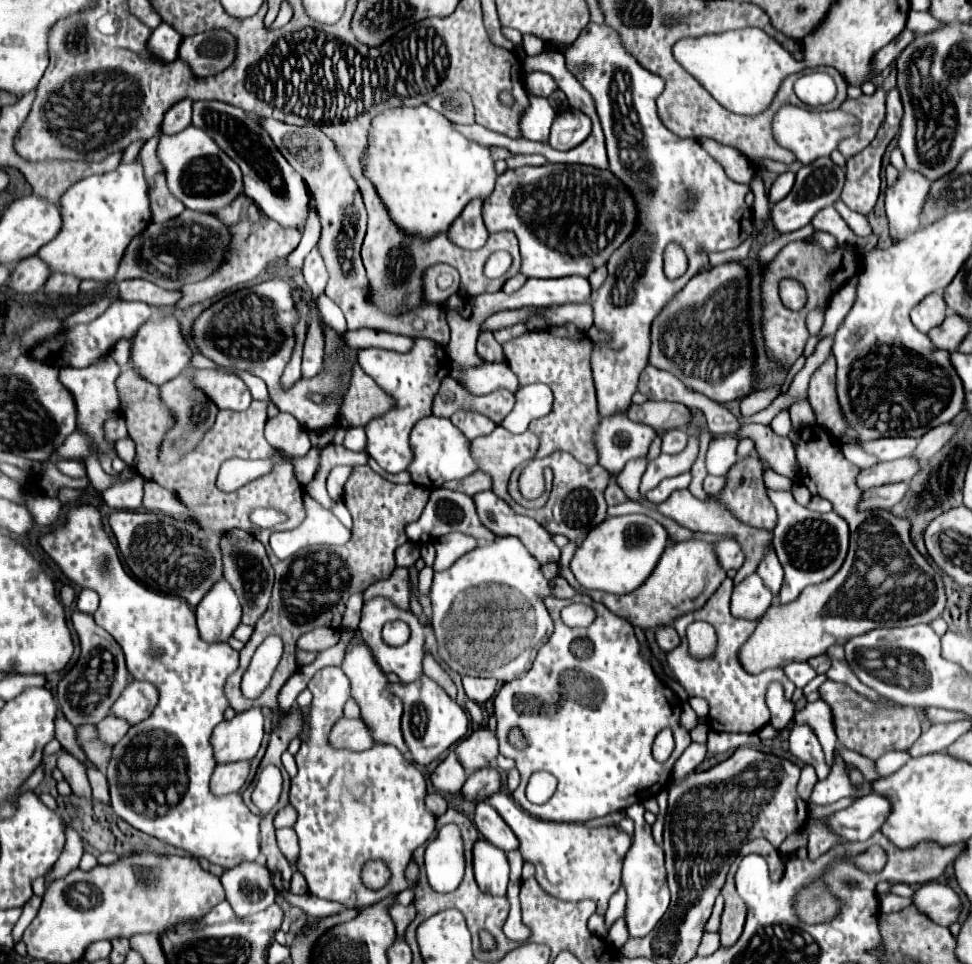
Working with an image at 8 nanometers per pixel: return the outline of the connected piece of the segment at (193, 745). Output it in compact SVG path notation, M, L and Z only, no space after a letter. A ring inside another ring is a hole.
M74 507L58 531L48 531L40 537L40 545L58 563L68 579L100 595L100 607L94 613L96 623L106 629L122 647L130 675L134 679L154 683L160 691L160 701L154 713L142 723L130 727L130 731L114 745L106 771L112 797L110 805L114 813L134 829L184 849L192 857L204 857L220 867L230 869L244 861L256 861L260 855L260 817L250 813L240 791L220 797L210 791L210 775L216 767L210 739L214 727L224 719L224 711L228 707L224 685L226 679L238 669L238 651L234 651L228 643L206 643L198 633L194 609L186 603L186 599L154 593L126 575L114 545L102 529L100 513L94 507Z

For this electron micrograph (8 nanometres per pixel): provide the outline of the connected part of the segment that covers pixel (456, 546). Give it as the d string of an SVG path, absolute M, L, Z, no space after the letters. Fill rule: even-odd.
M448 533L436 541L436 561L434 561L434 571L442 571L450 567L458 557L464 553L472 551L478 547L478 539L472 535L462 535L462 533Z

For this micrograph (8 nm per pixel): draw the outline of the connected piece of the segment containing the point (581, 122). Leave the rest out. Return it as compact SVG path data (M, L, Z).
M562 111L556 113L548 145L558 151L568 151L578 147L592 133L592 121L582 111Z

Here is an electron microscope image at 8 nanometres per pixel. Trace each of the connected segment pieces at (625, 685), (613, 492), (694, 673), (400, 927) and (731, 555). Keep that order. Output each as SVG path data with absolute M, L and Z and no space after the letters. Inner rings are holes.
M550 595L550 597L544 599L544 605L548 607L550 617L552 617L552 621L554 621L554 633L550 635L548 643L538 651L532 669L530 669L524 677L514 679L514 681L508 681L508 683L504 683L504 685L500 687L500 691L498 691L496 697L494 697L494 715L496 715L496 719L498 719L500 753L502 753L504 757L514 759L514 761L516 761L516 769L518 769L520 775L522 775L522 781L520 781L518 789L512 793L514 801L516 801L524 811L528 811L530 815L540 817L540 819L546 819L546 821L578 821L578 823L584 823L584 821L590 821L590 819L596 819L596 817L604 817L604 815L614 813L614 811L622 811L622 809L626 809L626 807L630 807L630 805L634 805L634 803L644 803L644 801L650 799L650 797L656 797L662 789L668 787L668 781L672 779L672 767L674 767L676 759L684 753L684 749L692 743L692 739L690 739L690 733L678 725L678 717L680 717L680 713L682 713L682 701L680 701L680 697L678 697L676 693L672 693L672 691L654 675L652 665L642 659L642 655L640 655L640 645L638 645L638 639L636 639L636 635L634 635L632 625L630 625L626 619L622 619L622 617L614 615L612 611L608 611L602 603L590 601L590 607L596 611L596 619L592 621L592 625L586 627L586 629L572 629L572 627L566 627L566 625L562 623L562 619L560 619L560 609L566 607L568 603L574 603L574 601L580 601L580 595L576 595L576 597L572 597L572 599L558 599L558 597L552 597L552 595ZM664 727L670 727L670 729L674 731L676 747L674 747L674 751L672 751L672 755L670 755L670 759L668 759L666 763L656 763L654 757L652 757L652 743L654 743L654 737L656 737ZM512 729L518 729L518 731L522 733L522 737L524 737L524 741L526 741L526 747L522 747L522 749L520 749L520 747L514 747L514 745L508 741L508 735L510 735ZM534 771L548 771L548 773L552 773L552 775L558 779L558 789L556 789L556 793L554 793L552 799L550 799L548 803L544 803L544 805L534 805L534 803L530 803L530 801L524 797L524 789L526 789L528 779L530 779L530 775L532 775Z
M610 479L604 497L606 497L606 503L608 503L610 507L612 507L612 505L620 505L620 503L624 503L624 501L628 499L628 497L624 495L624 491L618 487L618 483L616 483L614 479Z
M726 577L724 583L718 587L718 591L706 601L706 605L702 609L690 611L686 615L680 615L672 621L672 627L678 631L680 635L680 645L672 651L666 653L666 667L668 673L692 695L692 697L702 697L708 701L710 705L710 713L708 713L708 725L714 731L726 731L726 733L756 733L760 731L768 719L770 719L770 711L766 707L764 701L764 693L768 683L772 681L780 681L784 685L784 697L790 699L794 693L794 683L790 683L790 679L784 675L784 671L780 667L776 669L766 669L760 675L750 675L740 659L738 659L738 651L740 647L746 643L746 639L750 637L750 633L756 629L758 619L748 621L748 619L738 619L730 613L730 595L732 595L732 579ZM692 621L708 621L718 635L718 649L716 655L710 661L694 661L688 657L686 651L686 627Z
M394 905L388 909L394 925L396 925L396 931L400 937L404 937L404 929L408 927L408 919L414 919L416 915L416 909L414 907L404 907L404 905Z
M736 539L718 541L716 551L718 551L718 561L722 563L724 569L740 569L746 561L746 555Z

